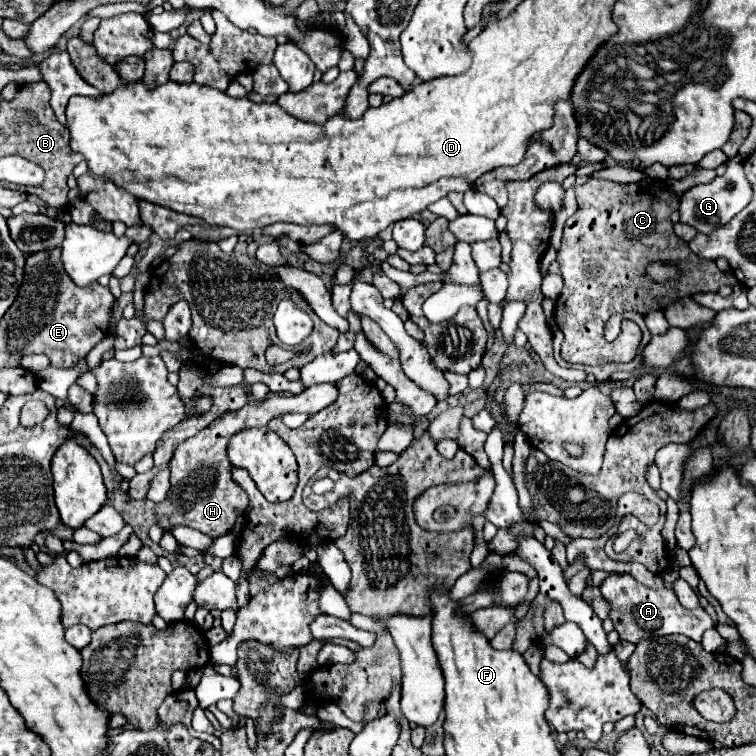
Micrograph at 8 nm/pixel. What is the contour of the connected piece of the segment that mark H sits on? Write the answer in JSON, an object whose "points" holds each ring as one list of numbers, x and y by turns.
{"points":[[316,384,306,388,298,396,270,394,262,402,252,402,236,412,228,412,226,416,220,416,208,428,204,428,190,440,178,444,170,460,170,496,166,496,166,500,158,502,154,508,156,524,164,532,170,532,174,526,190,526,204,534,230,532,236,518,242,516,242,512,250,502,246,492,232,478,232,464,228,462,228,456,226,456,230,438,246,428,262,428,272,418,282,416,286,412,316,414,328,404,332,404,336,396,338,396,338,390,334,384]]}

